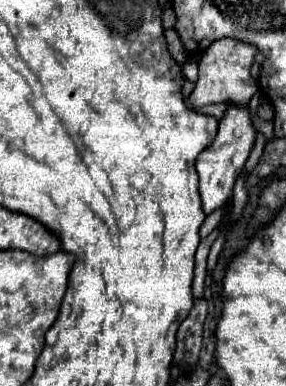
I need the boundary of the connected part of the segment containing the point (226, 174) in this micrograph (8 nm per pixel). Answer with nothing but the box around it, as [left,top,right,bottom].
[196,103,256,213]

